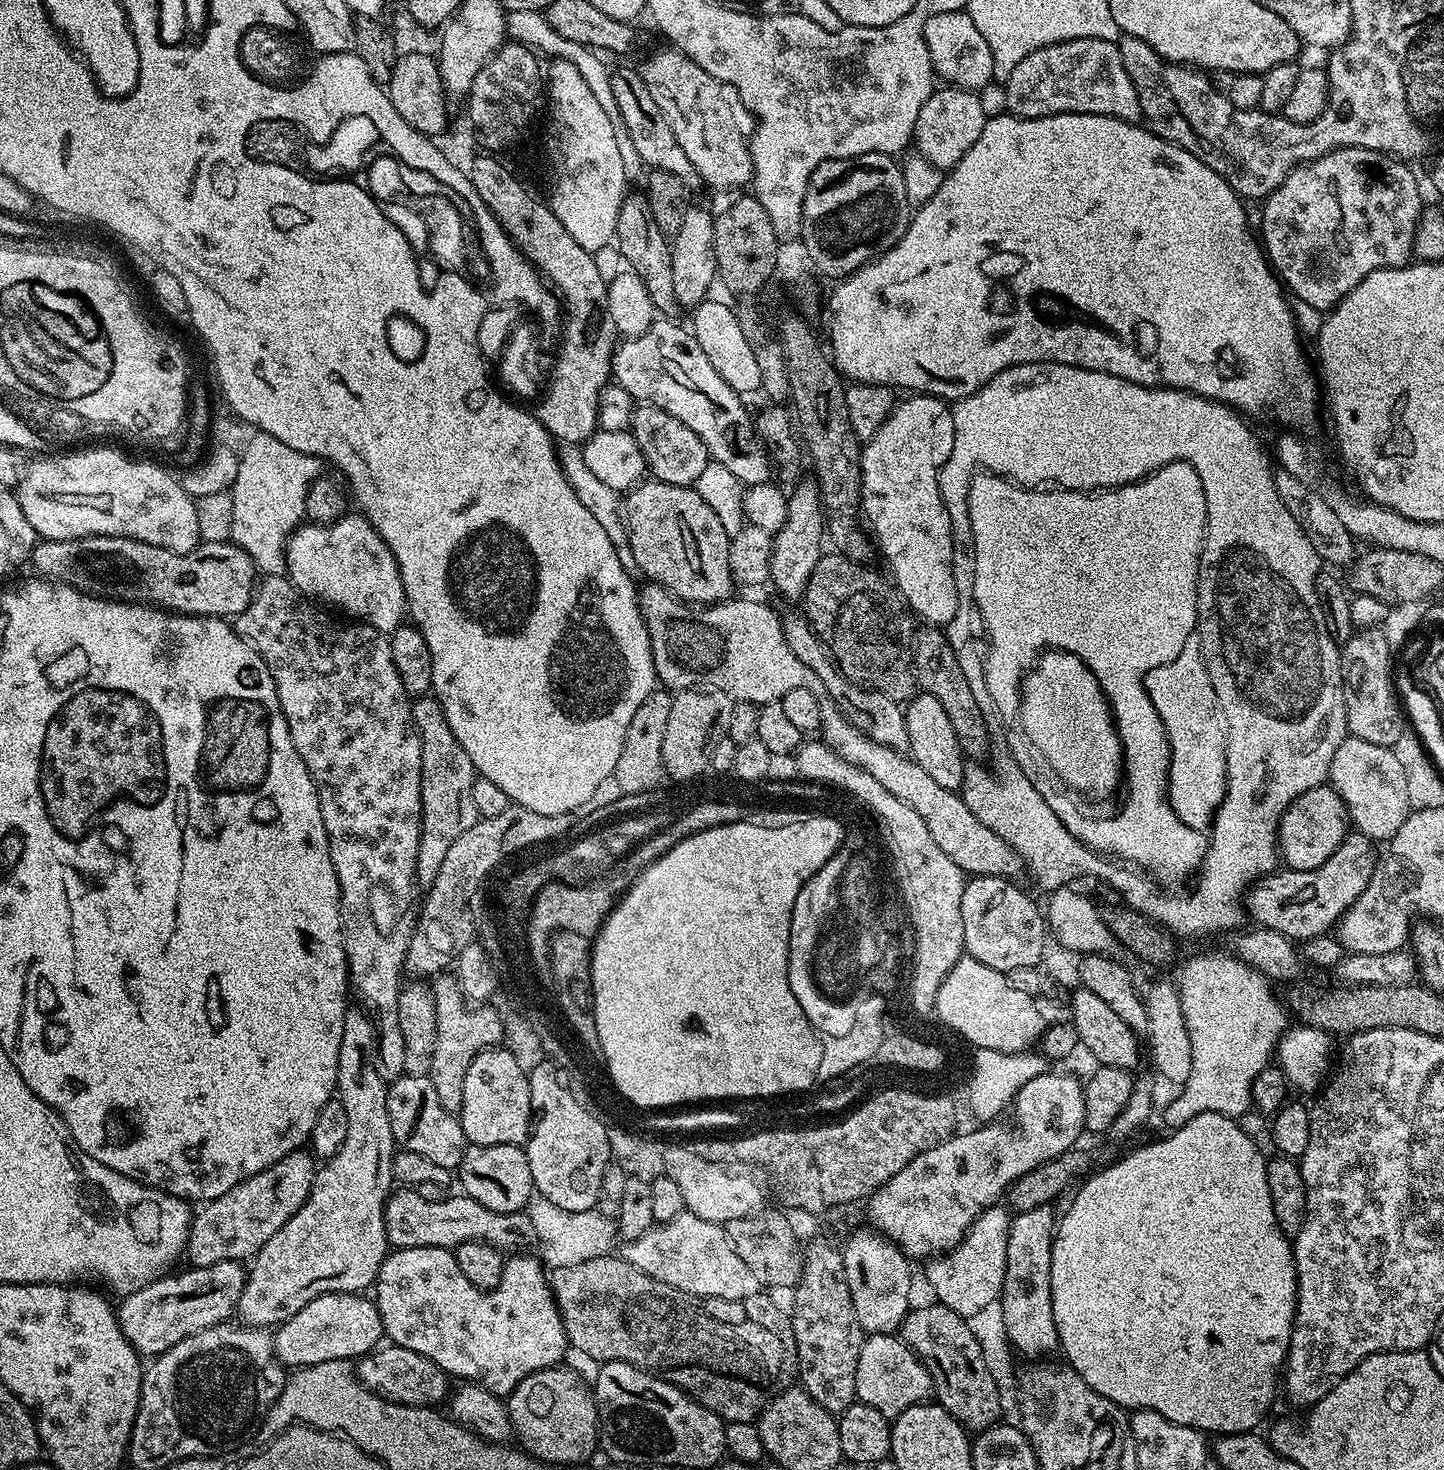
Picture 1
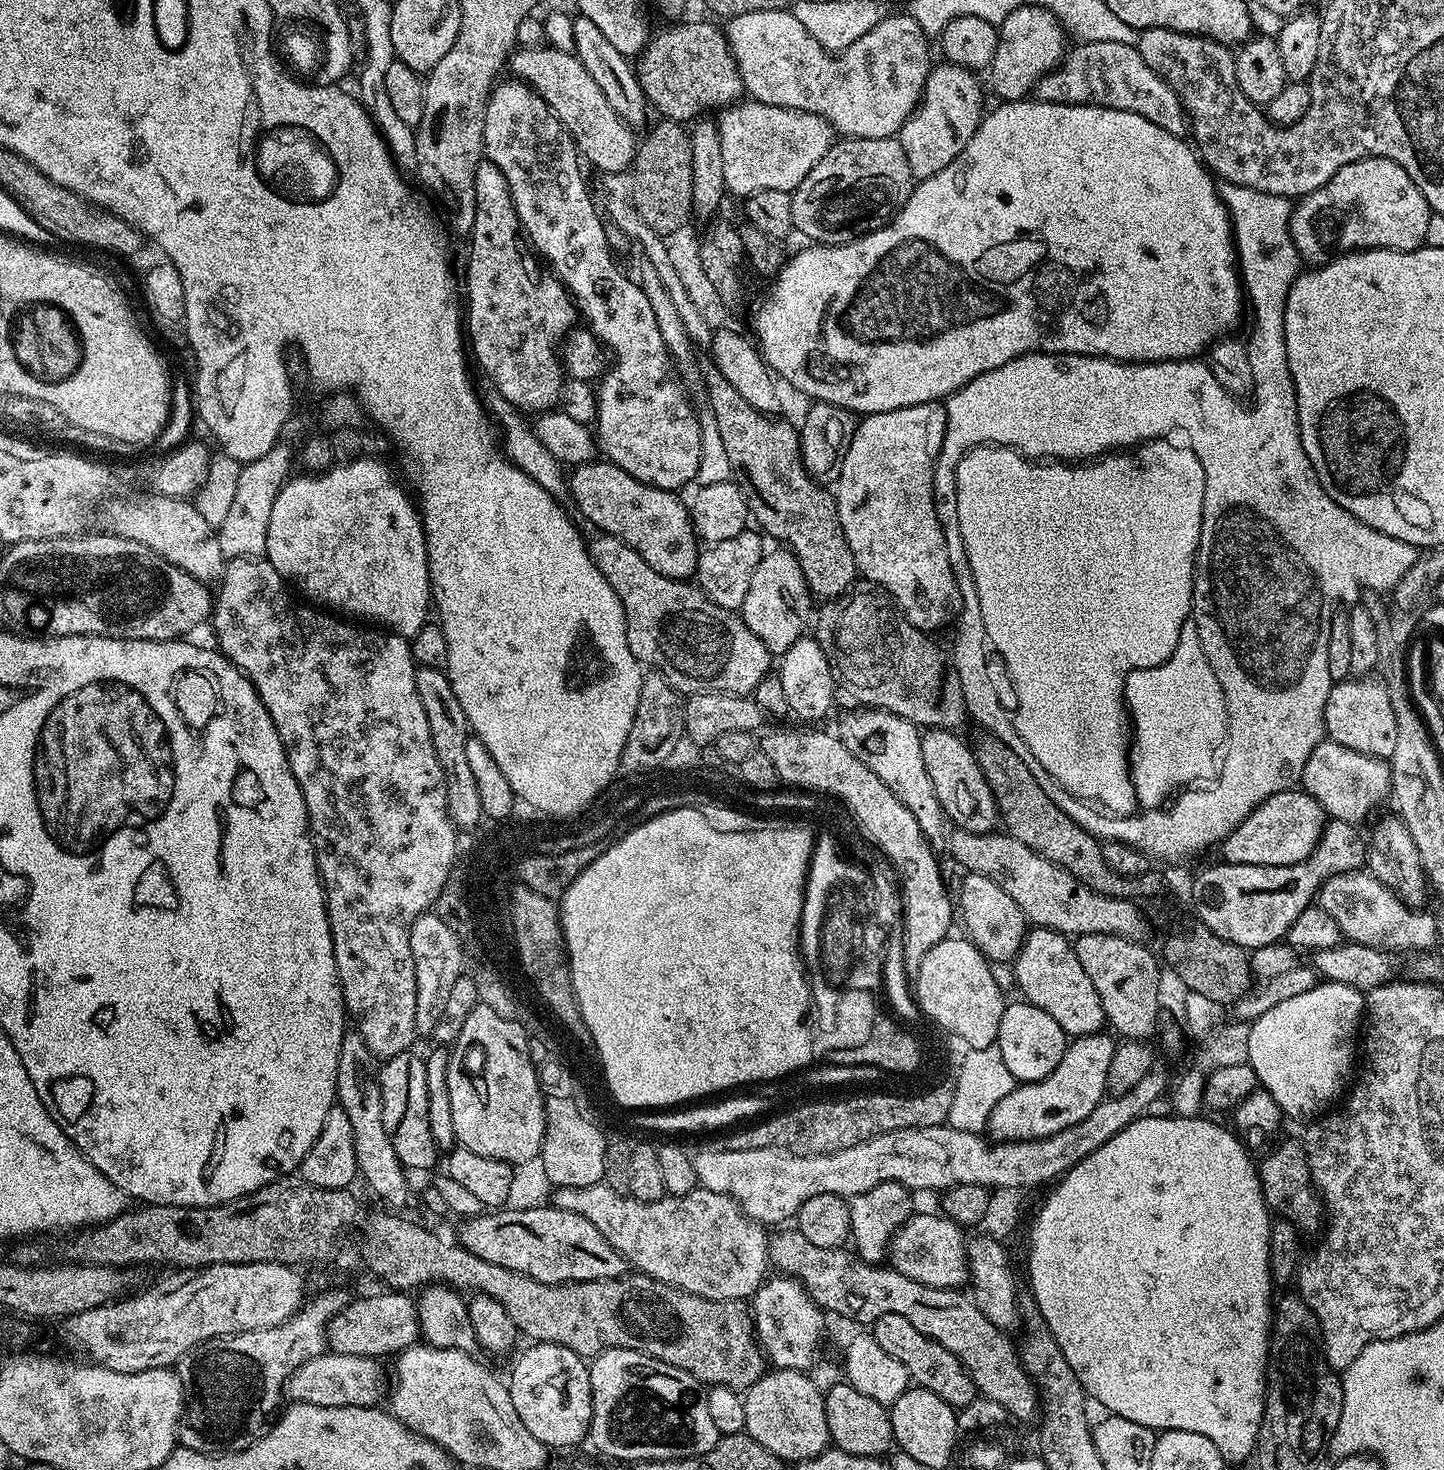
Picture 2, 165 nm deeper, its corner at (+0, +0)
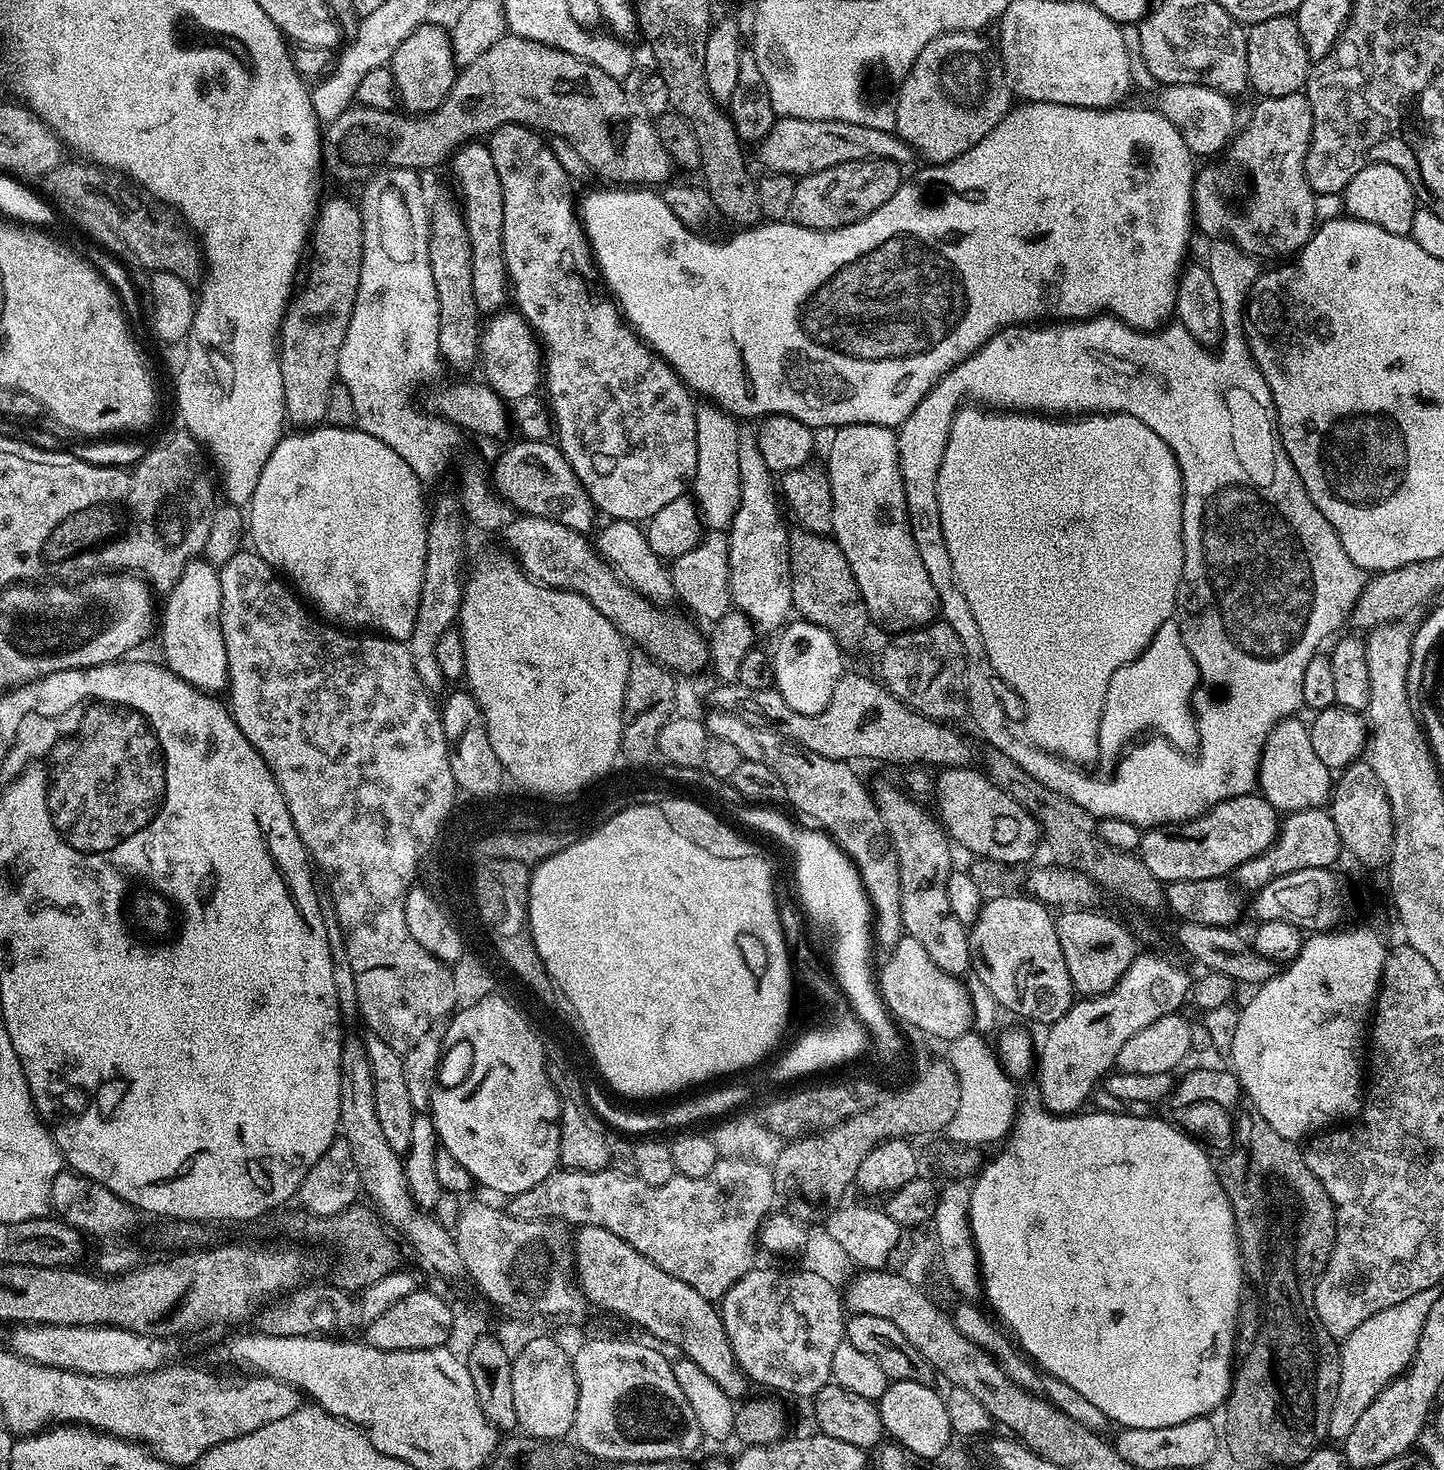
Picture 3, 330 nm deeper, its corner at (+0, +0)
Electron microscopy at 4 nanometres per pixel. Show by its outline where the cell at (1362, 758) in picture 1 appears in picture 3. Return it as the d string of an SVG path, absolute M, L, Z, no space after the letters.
M1300 718L1284 720L1268 736L1268 742L1264 745L1264 757L1260 764L1258 788L1264 799L1271 802L1277 808L1277 811L1282 814L1301 812L1307 808L1324 808L1329 803L1334 792L1333 769L1328 768L1326 762L1322 762L1322 758L1318 758L1318 753L1314 750L1309 725L1303 724Z

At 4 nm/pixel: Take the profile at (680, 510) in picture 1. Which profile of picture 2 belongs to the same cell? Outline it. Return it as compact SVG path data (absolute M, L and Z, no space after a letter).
M593 458L587 464L577 464L571 469L567 477L568 490L571 503L576 503L576 508L596 527L601 533L617 536L622 542L626 542L658 574L662 574L671 580L687 581L696 571L698 559L698 537L696 529L692 527L692 517L687 503L679 500L675 491L667 488L655 488L644 484L641 480L635 480L626 470L622 470L617 464L613 464L604 458Z

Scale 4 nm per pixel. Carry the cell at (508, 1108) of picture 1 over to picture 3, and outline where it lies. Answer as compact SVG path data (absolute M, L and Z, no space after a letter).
M507 995L488 996L488 1008L484 1008L484 1012L476 1012L472 1020L464 1020L464 1024L460 1024L460 1032L456 1032L456 1026L452 1019L447 1021L442 1032L443 1043L452 1046L458 1040L466 1040L474 1052L472 1072L453 1088L441 1087L433 1091L431 1122L436 1127L443 1151L458 1158L479 1187L481 1184L492 1192L502 1192L506 1198L517 1196L530 1190L530 1186L538 1186L538 1182L557 1171L560 1164L562 1096L548 1088L540 1044L524 1020L513 1011Z

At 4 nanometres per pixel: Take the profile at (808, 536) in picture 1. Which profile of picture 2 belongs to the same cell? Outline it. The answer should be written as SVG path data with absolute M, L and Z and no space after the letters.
M782 546L777 549L769 549L760 559L753 577L750 578L740 615L768 651L774 656L781 656L794 642L803 639L804 630L807 624L809 627L812 618L810 606L814 603L814 598L792 552Z

